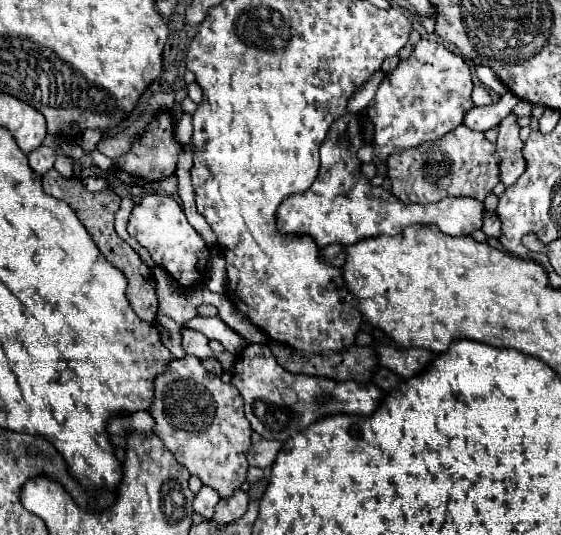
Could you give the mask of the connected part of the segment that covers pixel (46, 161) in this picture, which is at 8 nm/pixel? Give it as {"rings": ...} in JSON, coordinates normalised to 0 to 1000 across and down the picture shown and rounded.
{"rings":[[[70,273],[66,280],[59,280],[59,284],[52,288],[52,310],[55,310],[70,329],[77,329],[77,325],[84,325],[84,321],[94,314],[98,295],[102,295],[102,288],[98,288],[94,277],[87,277],[87,273]]]}

